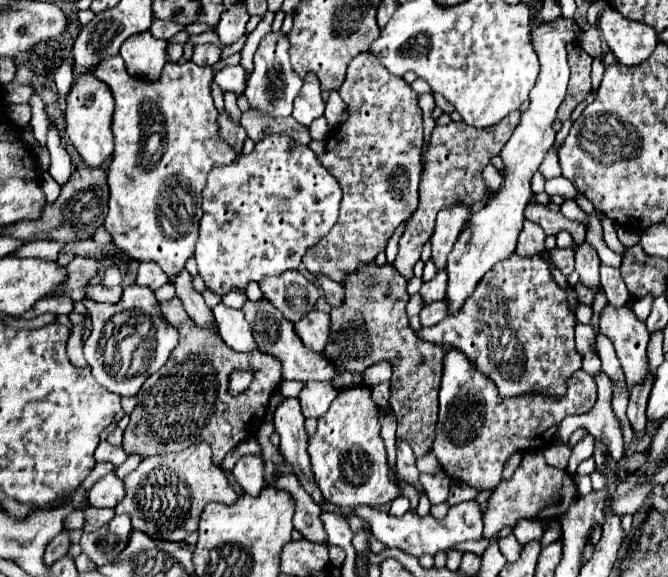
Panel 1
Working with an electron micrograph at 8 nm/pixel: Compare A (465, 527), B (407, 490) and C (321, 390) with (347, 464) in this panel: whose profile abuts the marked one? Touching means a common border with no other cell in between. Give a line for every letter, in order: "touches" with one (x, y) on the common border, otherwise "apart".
A: touches (365, 505)
B: touches (399, 488)
C: touches (329, 406)

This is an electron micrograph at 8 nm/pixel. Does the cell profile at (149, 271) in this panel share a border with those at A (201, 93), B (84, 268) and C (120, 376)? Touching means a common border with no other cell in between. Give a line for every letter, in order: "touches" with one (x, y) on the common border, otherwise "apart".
A: touches (159, 265)
B: apart
C: touches (145, 286)

